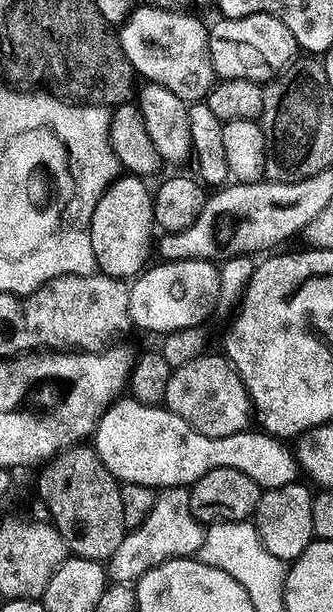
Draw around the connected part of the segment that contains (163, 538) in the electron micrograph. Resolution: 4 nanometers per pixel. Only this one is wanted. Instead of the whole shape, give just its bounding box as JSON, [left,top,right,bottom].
[106,486,204,584]

